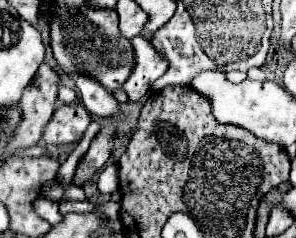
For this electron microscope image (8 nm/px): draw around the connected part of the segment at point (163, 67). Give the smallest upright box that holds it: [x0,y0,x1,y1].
[123,36,169,100]

